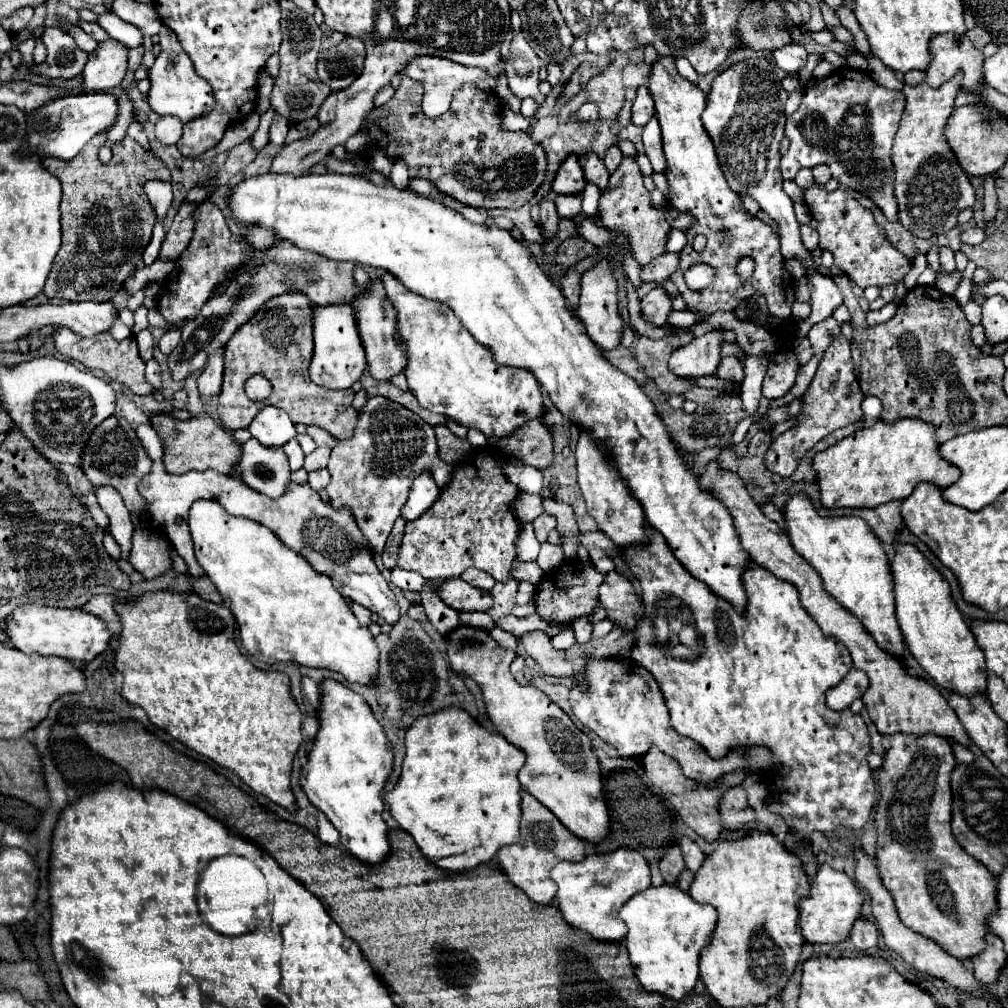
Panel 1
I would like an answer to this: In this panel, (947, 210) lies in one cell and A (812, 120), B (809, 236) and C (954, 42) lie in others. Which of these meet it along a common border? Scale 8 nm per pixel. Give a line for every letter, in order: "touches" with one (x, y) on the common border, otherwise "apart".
A: touches (890, 156)
B: apart
C: touches (947, 80)

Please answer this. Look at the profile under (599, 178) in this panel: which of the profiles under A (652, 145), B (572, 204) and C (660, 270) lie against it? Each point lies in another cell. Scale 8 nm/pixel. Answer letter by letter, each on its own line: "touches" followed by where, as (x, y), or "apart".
A: apart
B: apart
C: apart

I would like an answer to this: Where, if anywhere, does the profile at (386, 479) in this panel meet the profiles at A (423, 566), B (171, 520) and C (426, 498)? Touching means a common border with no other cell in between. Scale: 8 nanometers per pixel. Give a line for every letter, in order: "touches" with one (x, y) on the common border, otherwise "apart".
A: touches (451, 479)
B: touches (355, 521)
C: touches (411, 486)

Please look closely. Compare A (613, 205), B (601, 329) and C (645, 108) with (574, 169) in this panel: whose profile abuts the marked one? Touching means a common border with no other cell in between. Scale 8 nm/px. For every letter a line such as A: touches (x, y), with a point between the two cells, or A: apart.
A: apart
B: apart
C: apart

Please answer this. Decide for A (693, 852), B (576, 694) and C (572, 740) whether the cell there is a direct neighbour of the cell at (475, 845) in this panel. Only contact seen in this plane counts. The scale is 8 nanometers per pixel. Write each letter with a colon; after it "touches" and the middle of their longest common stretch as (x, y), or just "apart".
A: apart
B: apart
C: touches (521, 751)

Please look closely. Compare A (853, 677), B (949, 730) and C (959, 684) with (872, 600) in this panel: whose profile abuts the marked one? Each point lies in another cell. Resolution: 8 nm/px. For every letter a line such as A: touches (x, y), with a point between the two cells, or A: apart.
A: apart
B: touches (838, 601)
C: touches (895, 605)

